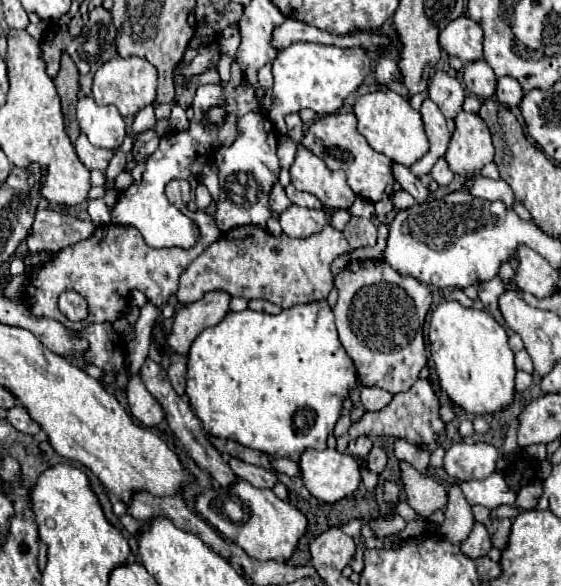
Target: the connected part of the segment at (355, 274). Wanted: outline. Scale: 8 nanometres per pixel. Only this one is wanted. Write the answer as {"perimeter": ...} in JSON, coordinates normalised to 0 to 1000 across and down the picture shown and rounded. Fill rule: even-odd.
{"perimeter":[[[629,444],[615,461],[608,461],[597,471],[597,488],[604,495],[604,512],[594,529],[597,553],[604,567],[604,580],[611,594],[619,597],[622,611],[633,621],[640,652],[647,659],[672,659],[697,672],[725,669],[747,648],[747,635],[761,625],[761,604],[754,587],[754,549],[768,526],[768,498],[758,485],[733,471],[711,471],[693,451],[683,444]]]}

